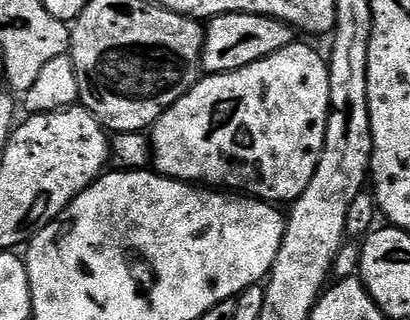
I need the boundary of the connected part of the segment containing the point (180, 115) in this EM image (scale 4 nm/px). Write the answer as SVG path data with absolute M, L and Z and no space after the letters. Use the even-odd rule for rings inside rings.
M295 42L268 58L260 58L256 62L252 62L247 68L241 68L235 72L215 72L203 75L198 83L192 86L192 90L188 90L188 94L184 94L184 98L180 98L155 122L152 129L154 146L152 164L158 175L168 176L171 180L193 182L195 185L209 186L214 190L229 190L234 194L253 196L255 200L293 202L300 198L300 194L304 194L304 190L308 190L308 182L312 182L312 174L316 174L316 166L320 162L320 154L324 150L329 117L330 66L327 57L323 53L321 56L316 49L309 48L306 44Z

